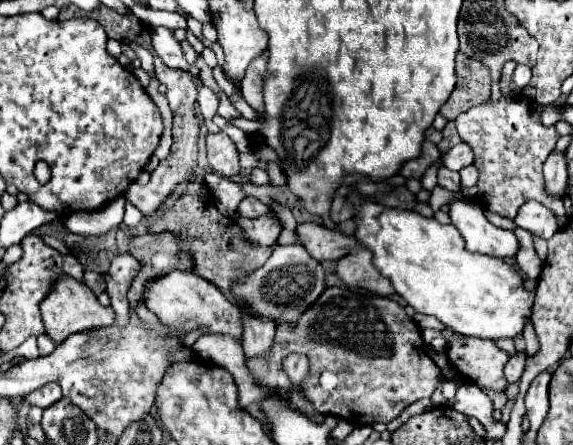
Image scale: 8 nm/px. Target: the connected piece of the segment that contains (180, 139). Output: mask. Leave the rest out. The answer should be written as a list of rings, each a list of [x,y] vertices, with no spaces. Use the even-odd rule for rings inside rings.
[[[159,57],[155,59],[155,75],[157,79],[167,85],[167,99],[169,99],[169,107],[173,111],[173,147],[167,159],[163,159],[159,163],[159,167],[151,173],[151,181],[147,185],[137,185],[133,183],[127,189],[127,199],[145,215],[153,215],[159,207],[159,203],[179,185],[179,183],[187,183],[193,175],[195,175],[195,165],[197,165],[197,139],[199,139],[199,121],[195,115],[195,102],[197,99],[197,87],[193,83],[193,75],[189,71],[181,71],[181,69],[169,69],[161,63]]]

